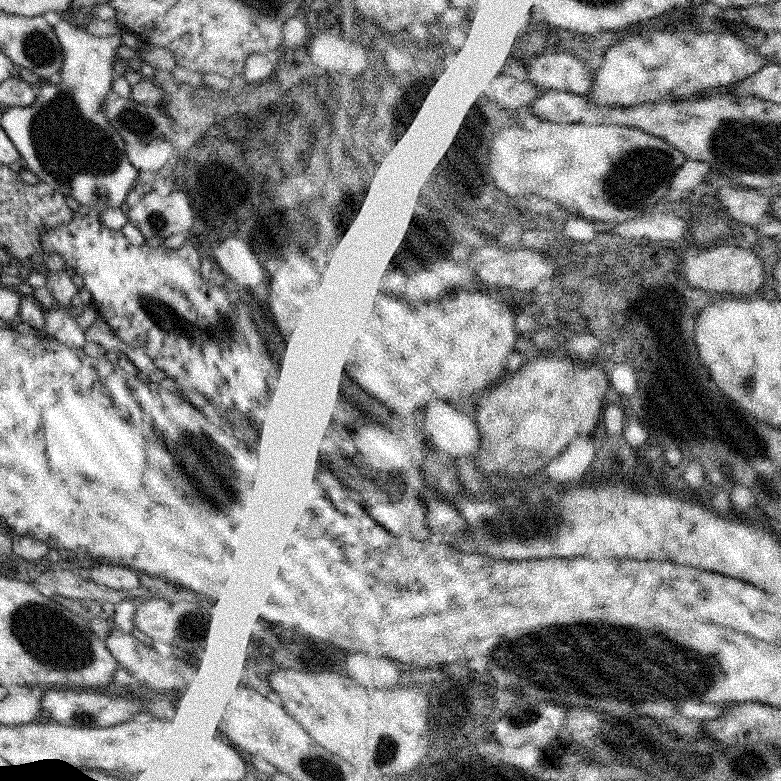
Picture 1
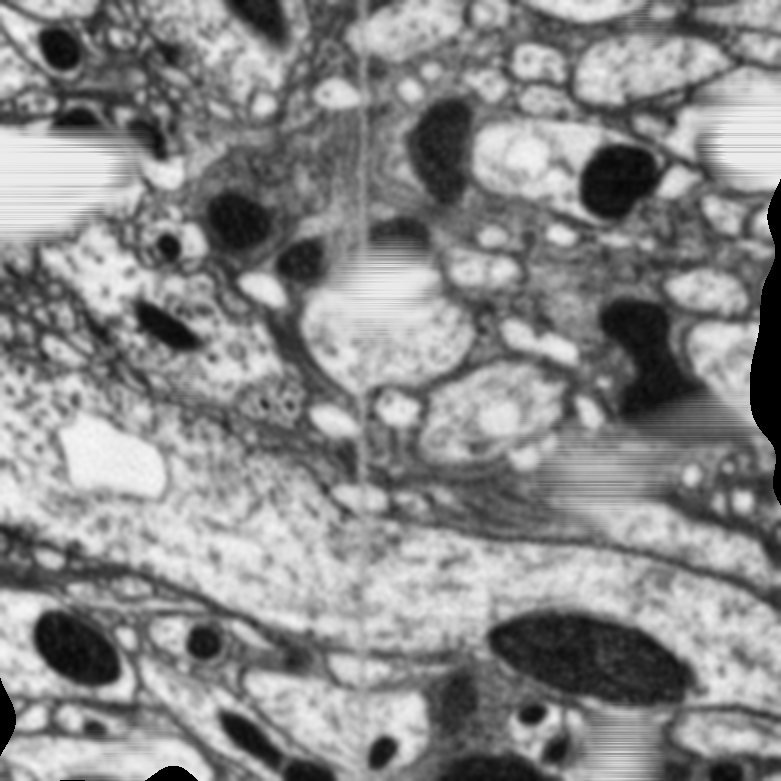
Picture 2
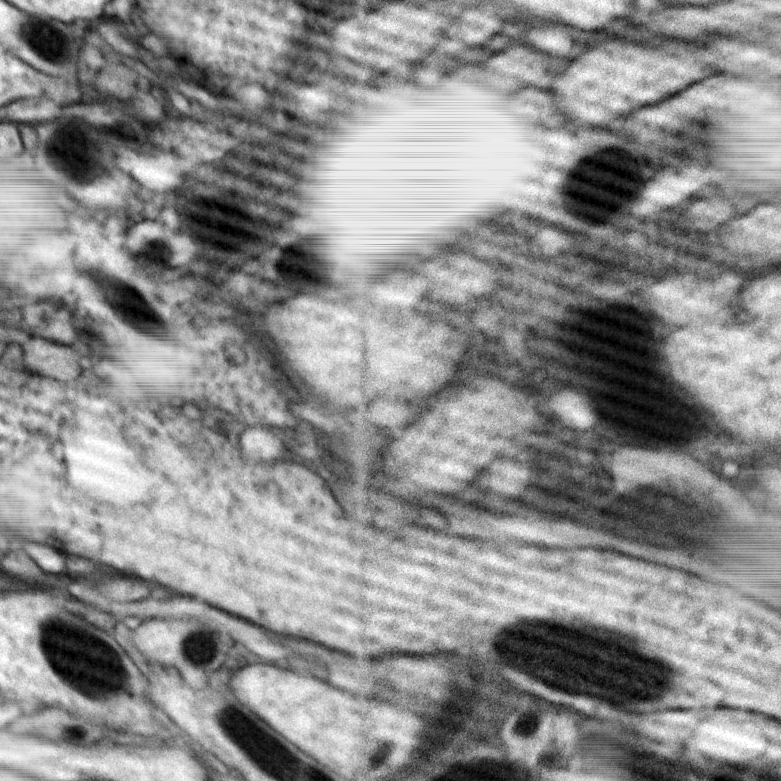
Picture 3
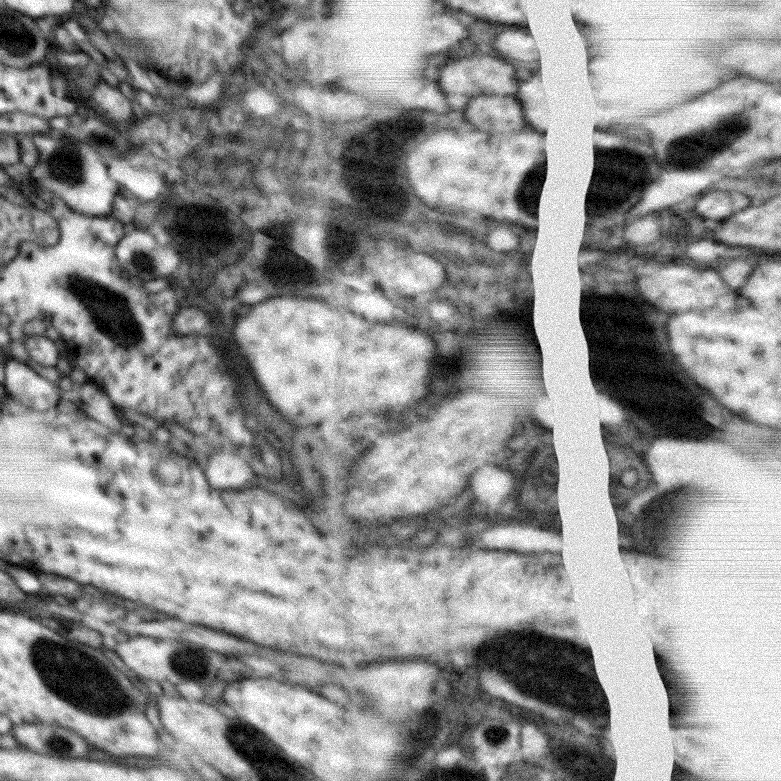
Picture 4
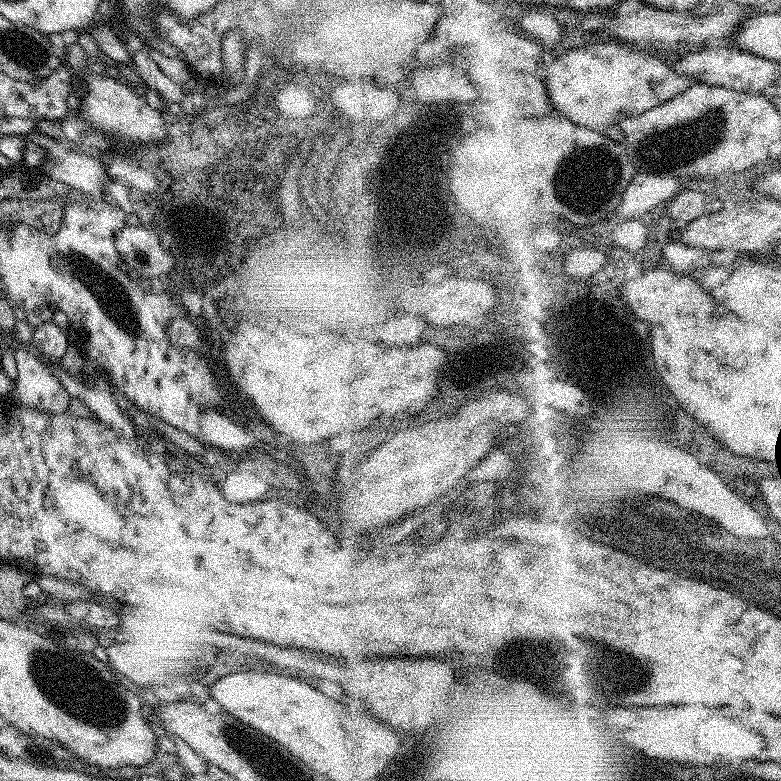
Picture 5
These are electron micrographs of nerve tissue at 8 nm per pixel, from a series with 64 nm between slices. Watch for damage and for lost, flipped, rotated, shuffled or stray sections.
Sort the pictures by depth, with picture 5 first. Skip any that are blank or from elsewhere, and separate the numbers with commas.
5, 4, 3, 2, 1

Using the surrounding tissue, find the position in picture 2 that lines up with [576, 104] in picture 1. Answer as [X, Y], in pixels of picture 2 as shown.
[564, 94]

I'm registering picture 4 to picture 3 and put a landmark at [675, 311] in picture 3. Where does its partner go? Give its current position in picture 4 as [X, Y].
[684, 294]

